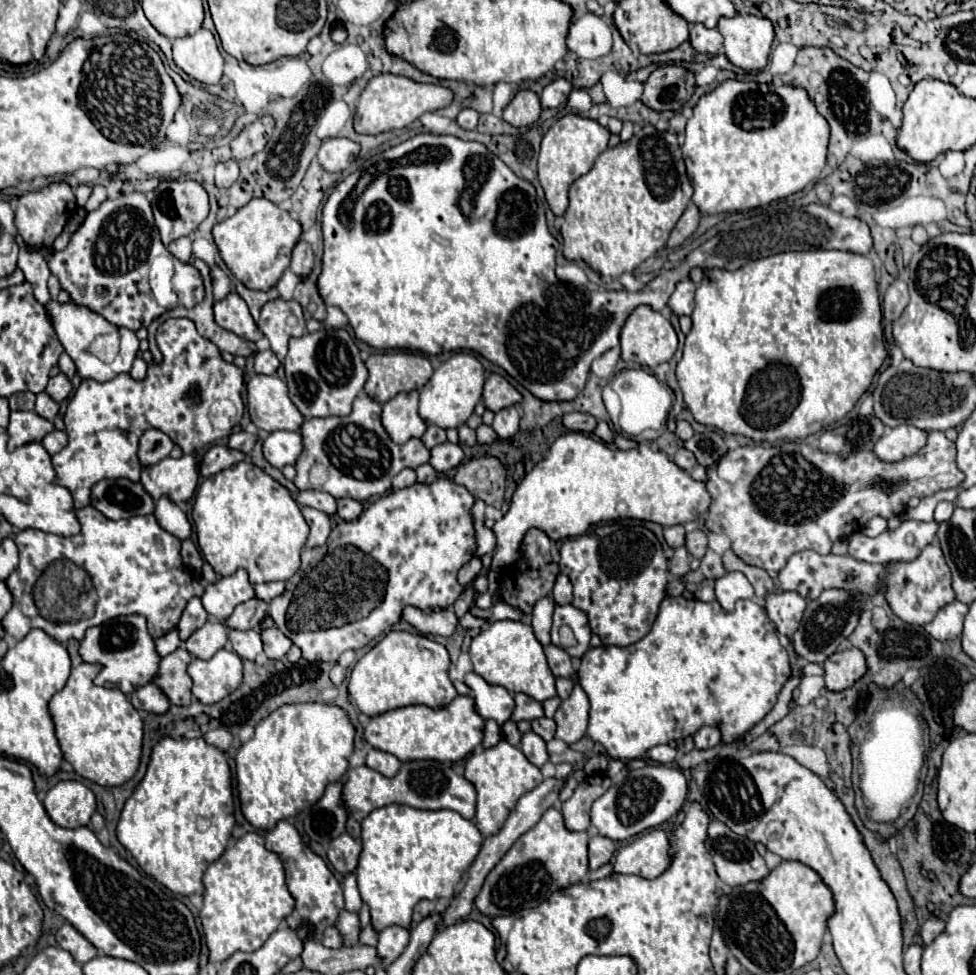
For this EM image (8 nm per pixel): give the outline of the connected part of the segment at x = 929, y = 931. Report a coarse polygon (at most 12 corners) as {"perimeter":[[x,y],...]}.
{"perimeter":[[929,917],[921,927],[923,943],[931,945],[943,933],[945,921]]}

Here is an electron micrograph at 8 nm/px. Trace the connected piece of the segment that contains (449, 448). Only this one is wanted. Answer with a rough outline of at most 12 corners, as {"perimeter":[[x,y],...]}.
{"perimeter":[[453,443],[431,449],[431,465],[439,473],[459,467],[465,453]]}

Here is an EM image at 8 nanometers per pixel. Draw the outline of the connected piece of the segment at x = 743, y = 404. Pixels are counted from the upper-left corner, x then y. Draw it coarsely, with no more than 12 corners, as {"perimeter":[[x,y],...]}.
{"perimeter":[[873,261],[709,269],[677,381],[753,441],[841,421],[887,357]]}

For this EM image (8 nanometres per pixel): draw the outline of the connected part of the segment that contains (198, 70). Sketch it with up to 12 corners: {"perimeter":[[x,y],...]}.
{"perimeter":[[211,31],[173,41],[173,61],[199,83],[219,83],[223,57]]}

